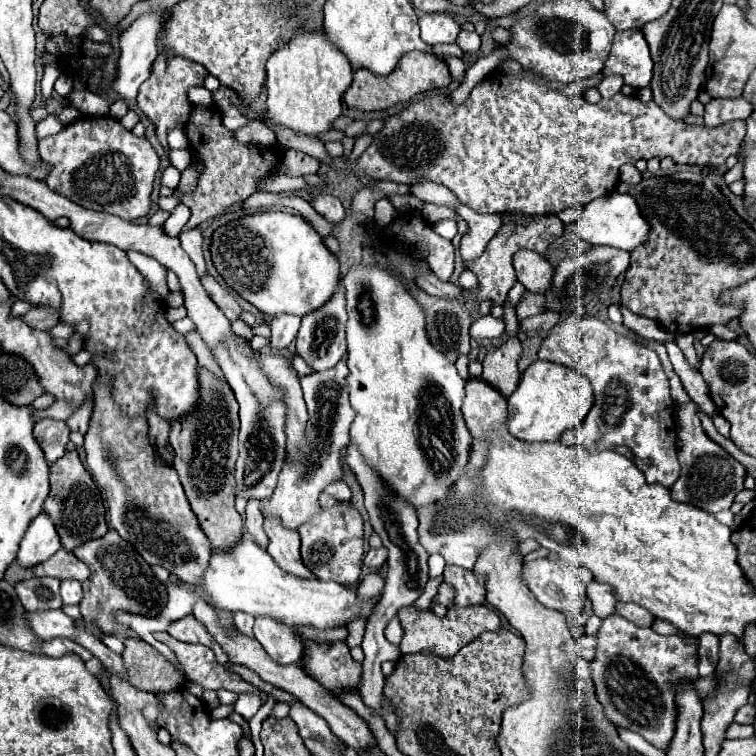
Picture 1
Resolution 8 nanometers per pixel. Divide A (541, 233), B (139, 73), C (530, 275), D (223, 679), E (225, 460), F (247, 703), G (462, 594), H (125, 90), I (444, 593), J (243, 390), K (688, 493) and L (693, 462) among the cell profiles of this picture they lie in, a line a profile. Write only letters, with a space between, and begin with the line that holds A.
A
B H
C
D
E
F
G
I
J
K L

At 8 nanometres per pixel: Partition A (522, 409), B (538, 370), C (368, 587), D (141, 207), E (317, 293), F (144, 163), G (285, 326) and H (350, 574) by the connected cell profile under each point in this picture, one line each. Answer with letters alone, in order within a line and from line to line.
A B
C
D F
E
G
H

